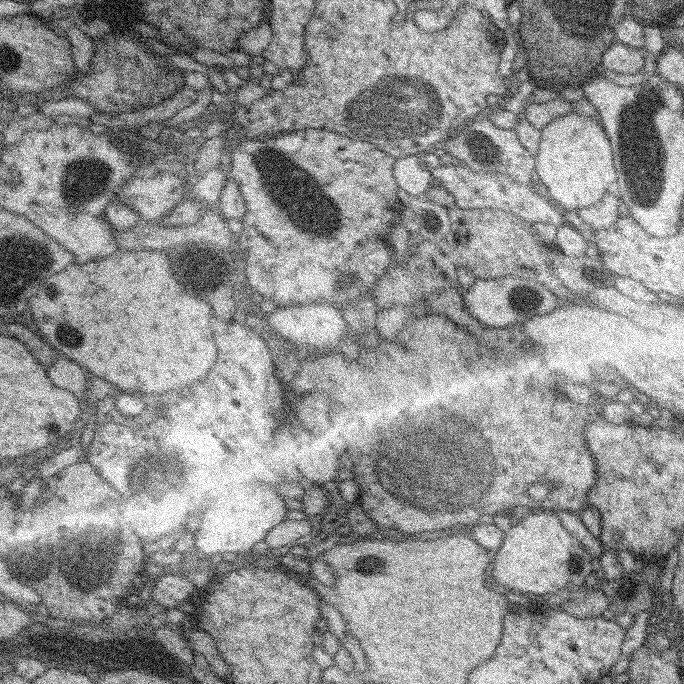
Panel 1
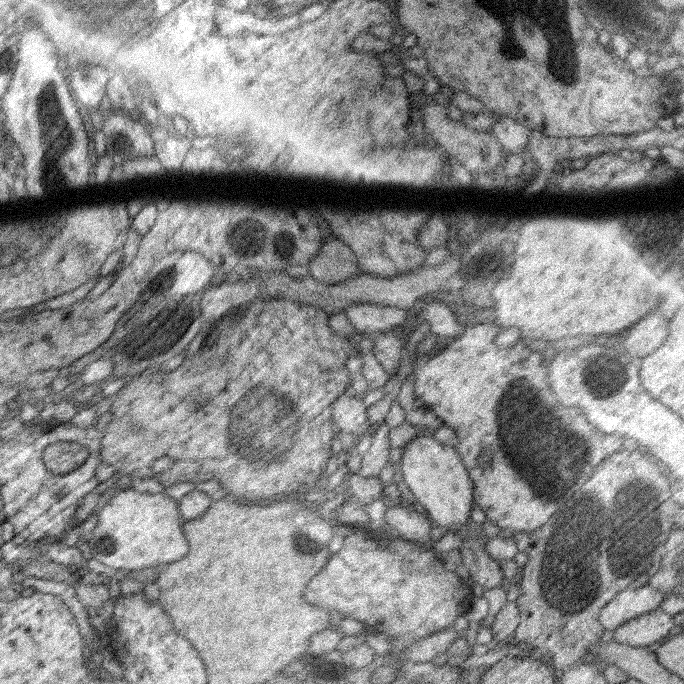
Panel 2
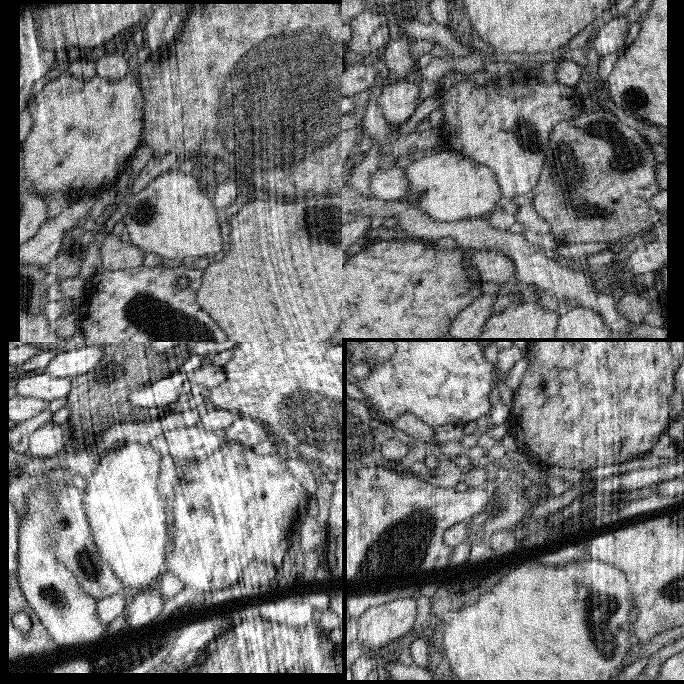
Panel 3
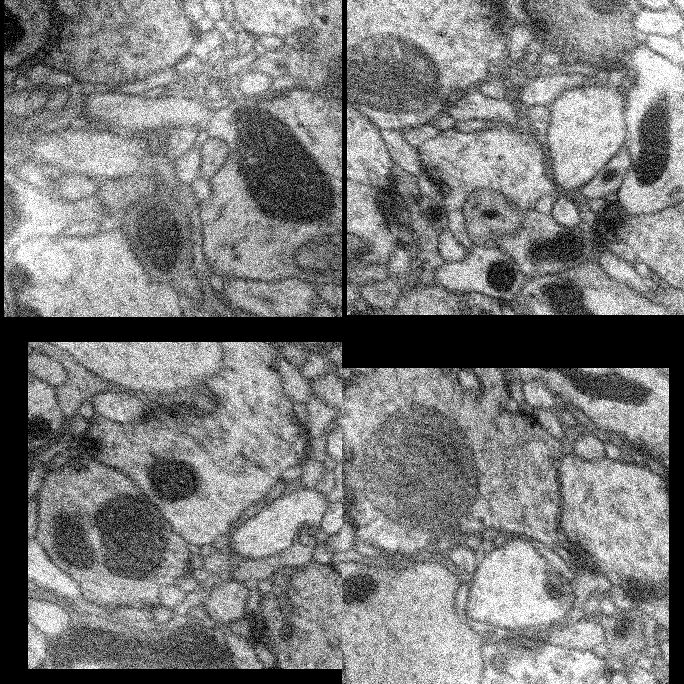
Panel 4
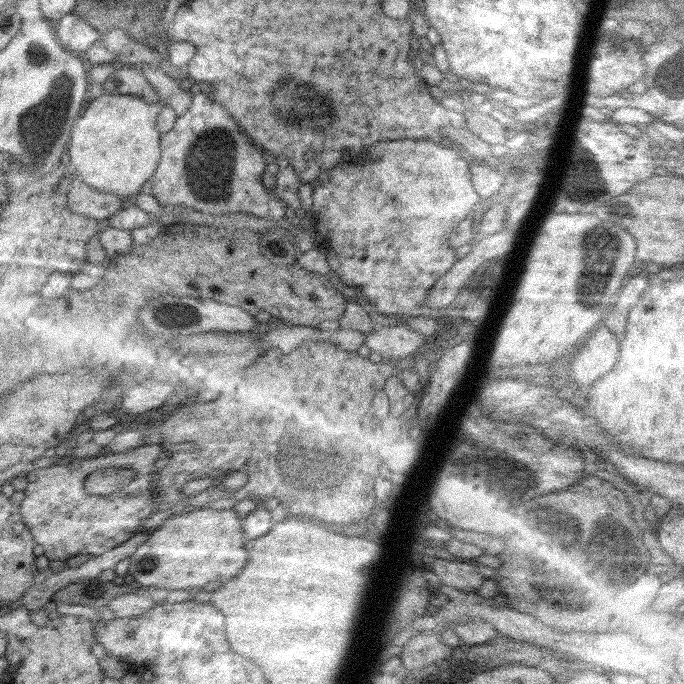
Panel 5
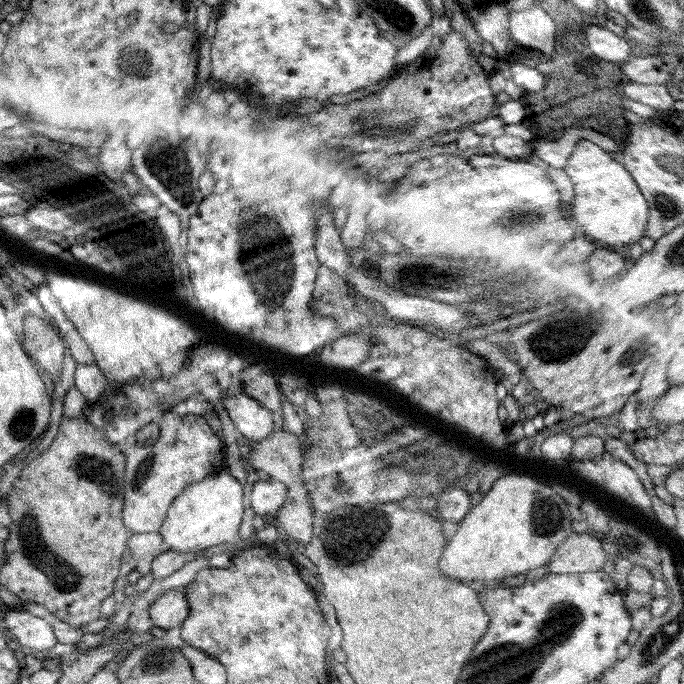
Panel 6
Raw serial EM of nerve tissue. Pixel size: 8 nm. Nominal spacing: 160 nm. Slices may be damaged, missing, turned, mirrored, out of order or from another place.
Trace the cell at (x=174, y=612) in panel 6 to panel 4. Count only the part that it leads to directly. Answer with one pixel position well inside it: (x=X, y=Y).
(x=227, y=604)

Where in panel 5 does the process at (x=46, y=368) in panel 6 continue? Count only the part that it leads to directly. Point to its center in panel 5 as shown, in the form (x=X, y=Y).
(x=600, y=353)

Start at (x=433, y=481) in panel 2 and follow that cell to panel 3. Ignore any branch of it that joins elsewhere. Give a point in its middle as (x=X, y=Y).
(x=455, y=190)

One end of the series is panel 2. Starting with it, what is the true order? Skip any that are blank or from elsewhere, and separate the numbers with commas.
2, 5, 1, 4, 3, 6

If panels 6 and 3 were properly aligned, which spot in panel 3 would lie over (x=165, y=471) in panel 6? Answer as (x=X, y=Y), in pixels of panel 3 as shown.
(x=503, y=144)

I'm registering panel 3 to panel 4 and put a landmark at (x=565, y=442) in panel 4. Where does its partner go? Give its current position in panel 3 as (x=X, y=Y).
(x=133, y=59)

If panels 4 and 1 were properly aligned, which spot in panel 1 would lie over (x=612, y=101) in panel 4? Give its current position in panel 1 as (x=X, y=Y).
(x=594, y=134)

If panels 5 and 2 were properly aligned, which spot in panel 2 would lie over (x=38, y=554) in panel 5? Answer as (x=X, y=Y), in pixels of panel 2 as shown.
(x=7, y=531)

